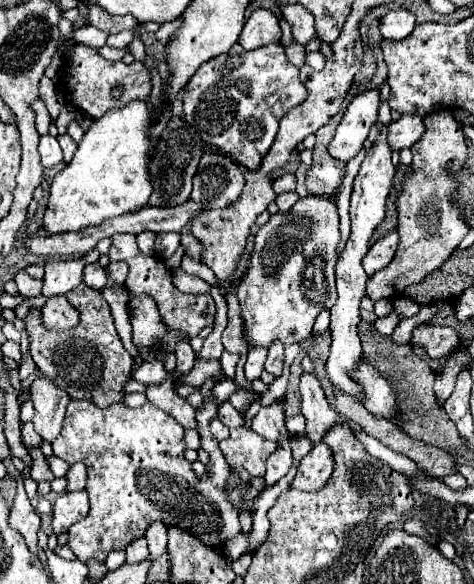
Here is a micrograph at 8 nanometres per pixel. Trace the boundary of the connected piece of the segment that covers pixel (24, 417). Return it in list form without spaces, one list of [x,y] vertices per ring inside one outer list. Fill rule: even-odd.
[[[29,391],[29,397],[25,401],[25,403],[22,405],[20,410],[20,422],[21,422],[21,428],[26,422],[30,422],[34,416],[35,409],[33,406],[33,402],[31,399],[31,392]]]

